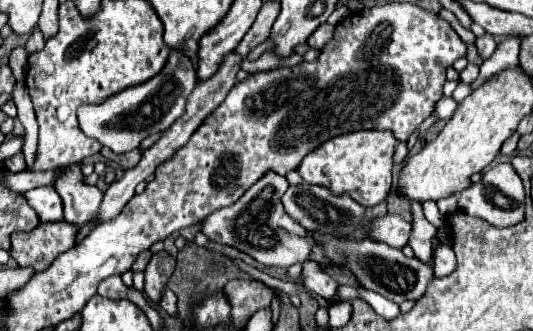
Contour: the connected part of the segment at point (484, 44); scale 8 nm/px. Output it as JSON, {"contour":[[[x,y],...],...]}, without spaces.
{"contour":[[[486,34],[484,38],[478,38],[478,40],[476,40],[476,48],[478,48],[480,58],[486,60],[486,58],[490,58],[492,52],[496,50],[496,42],[494,42],[494,38],[492,38],[490,34]]]}

